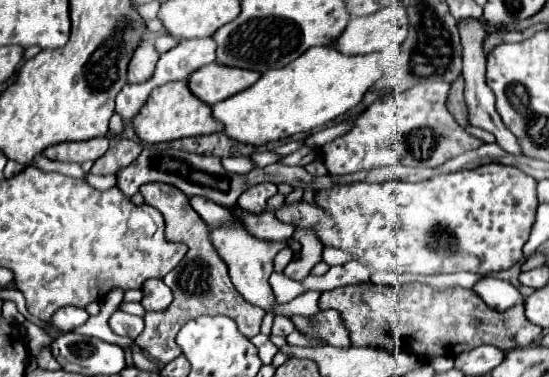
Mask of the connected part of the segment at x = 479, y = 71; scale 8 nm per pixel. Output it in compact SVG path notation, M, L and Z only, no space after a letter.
M469 18L469 22L459 22L459 34L461 34L461 44L463 44L463 80L465 80L465 98L467 98L467 106L469 106L471 124L491 132L497 138L497 144L505 152L521 154L515 136L501 124L501 118L499 118L499 114L495 110L495 96L485 84L485 62L487 62L487 56L483 52L483 42L485 42L487 32L485 32L483 24L479 20L475 20L475 18Z

